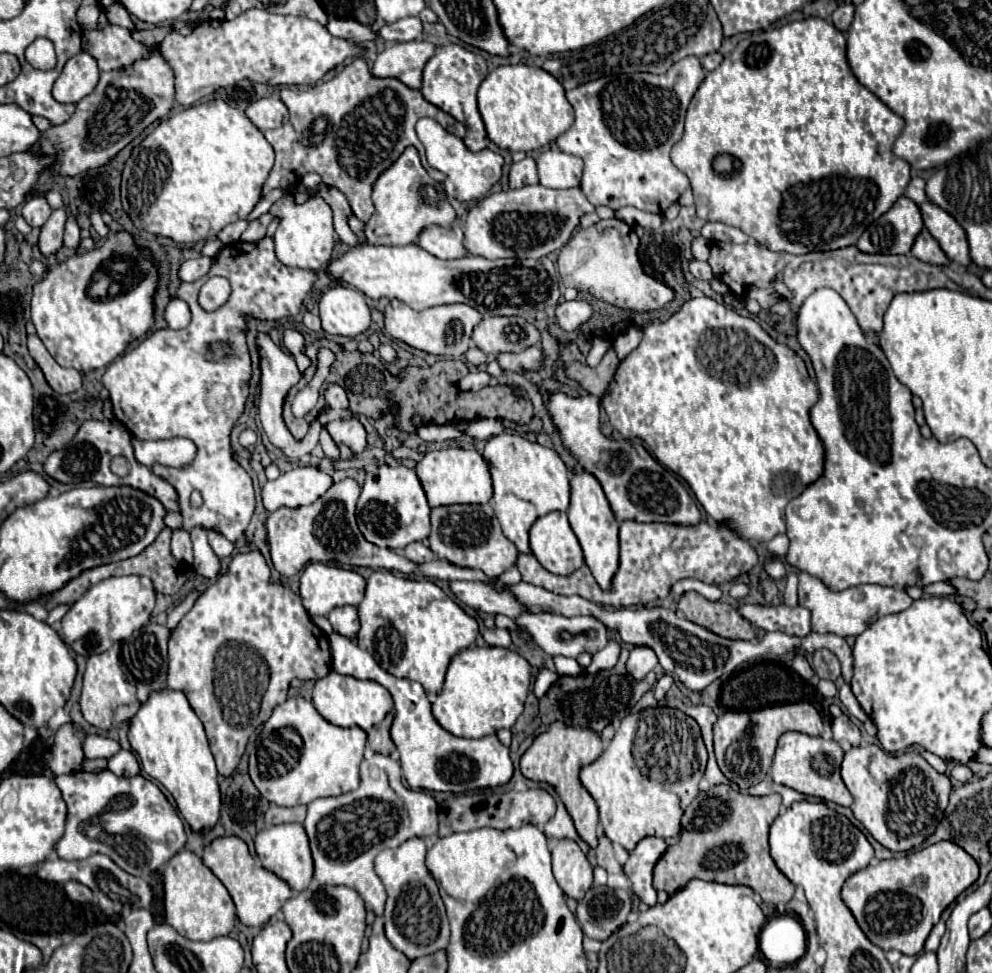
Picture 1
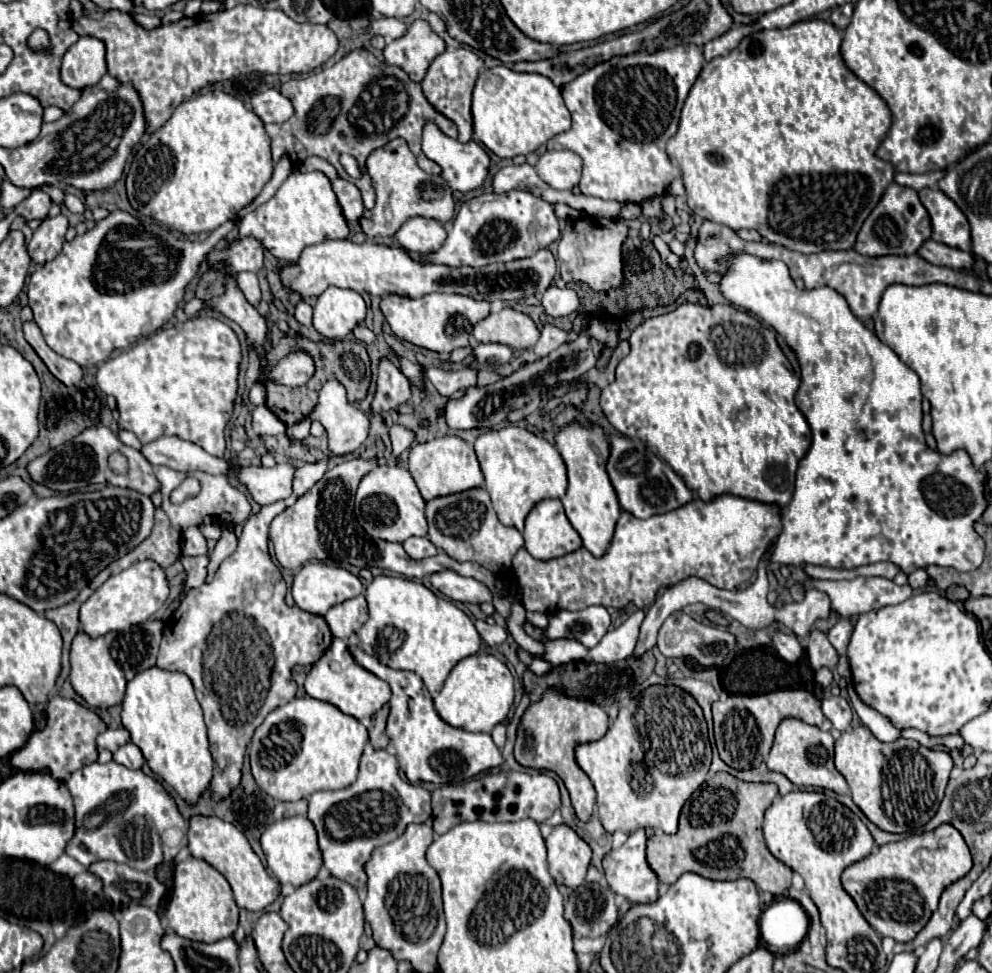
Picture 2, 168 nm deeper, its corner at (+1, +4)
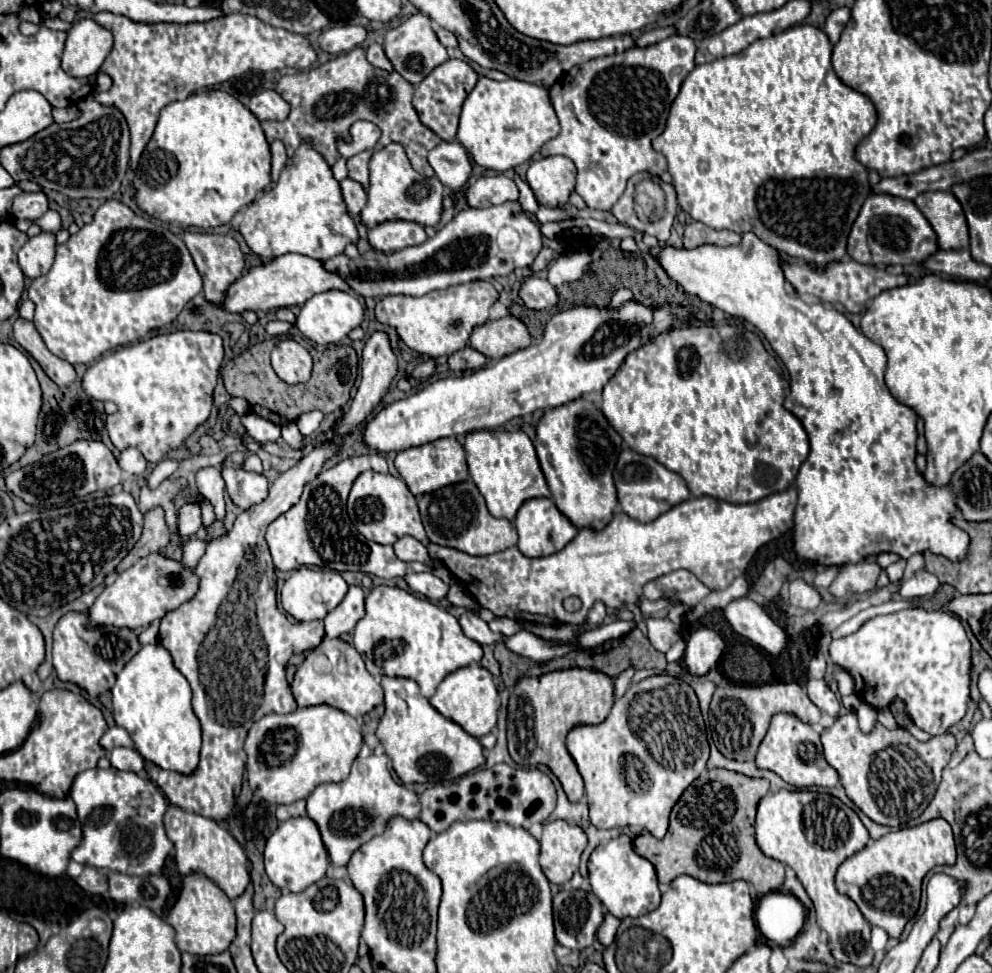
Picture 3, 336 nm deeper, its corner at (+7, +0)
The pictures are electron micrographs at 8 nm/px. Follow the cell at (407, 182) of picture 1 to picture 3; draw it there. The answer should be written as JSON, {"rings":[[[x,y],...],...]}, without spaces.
{"rings":[[[390,143],[376,151],[370,159],[370,187],[368,203],[362,209],[362,223],[366,227],[376,227],[384,221],[404,219],[414,221],[422,227],[434,227],[442,215],[442,193],[444,187],[438,177],[424,177],[412,169],[400,143]]]}

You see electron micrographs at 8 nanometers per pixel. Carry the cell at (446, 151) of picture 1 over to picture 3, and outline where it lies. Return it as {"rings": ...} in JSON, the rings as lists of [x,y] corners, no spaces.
{"rings":[[[440,141],[430,153],[428,161],[436,171],[436,177],[450,189],[460,189],[466,185],[472,165],[466,149],[458,141]]]}

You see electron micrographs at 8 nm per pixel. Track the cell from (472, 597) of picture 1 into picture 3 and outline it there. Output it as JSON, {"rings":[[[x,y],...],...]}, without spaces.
{"rings":[[[410,573],[404,577],[404,581],[414,593],[424,595],[430,601],[444,599],[448,593],[448,585],[442,579],[438,579],[434,573]]]}

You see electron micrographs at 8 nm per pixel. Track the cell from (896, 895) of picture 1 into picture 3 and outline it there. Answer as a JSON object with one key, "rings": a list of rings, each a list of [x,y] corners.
{"rings":[[[938,817],[870,841],[838,867],[836,889],[860,907],[870,925],[882,927],[890,937],[900,937],[906,921],[916,915],[924,875],[936,865],[954,865],[954,861],[956,845],[952,829],[948,821]]]}

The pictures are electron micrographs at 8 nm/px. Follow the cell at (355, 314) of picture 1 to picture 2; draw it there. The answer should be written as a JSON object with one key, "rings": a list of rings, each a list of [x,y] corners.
{"rings":[[[328,287],[314,307],[314,327],[328,339],[344,339],[366,317],[366,303],[352,289]]]}

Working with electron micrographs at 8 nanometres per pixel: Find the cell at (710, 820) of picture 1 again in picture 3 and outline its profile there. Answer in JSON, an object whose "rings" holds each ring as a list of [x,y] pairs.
{"rings":[[[708,769],[696,781],[692,781],[692,785],[682,793],[678,803],[672,807],[670,827],[664,839],[656,839],[648,831],[644,831],[632,841],[634,851],[654,865],[660,883],[670,883],[678,875],[690,875],[702,883],[726,883],[726,881],[744,879],[754,883],[760,895],[778,891],[784,883],[784,863],[766,857],[758,849],[754,839],[756,805],[768,793],[768,789],[770,789],[768,779],[754,779],[728,769]]]}

